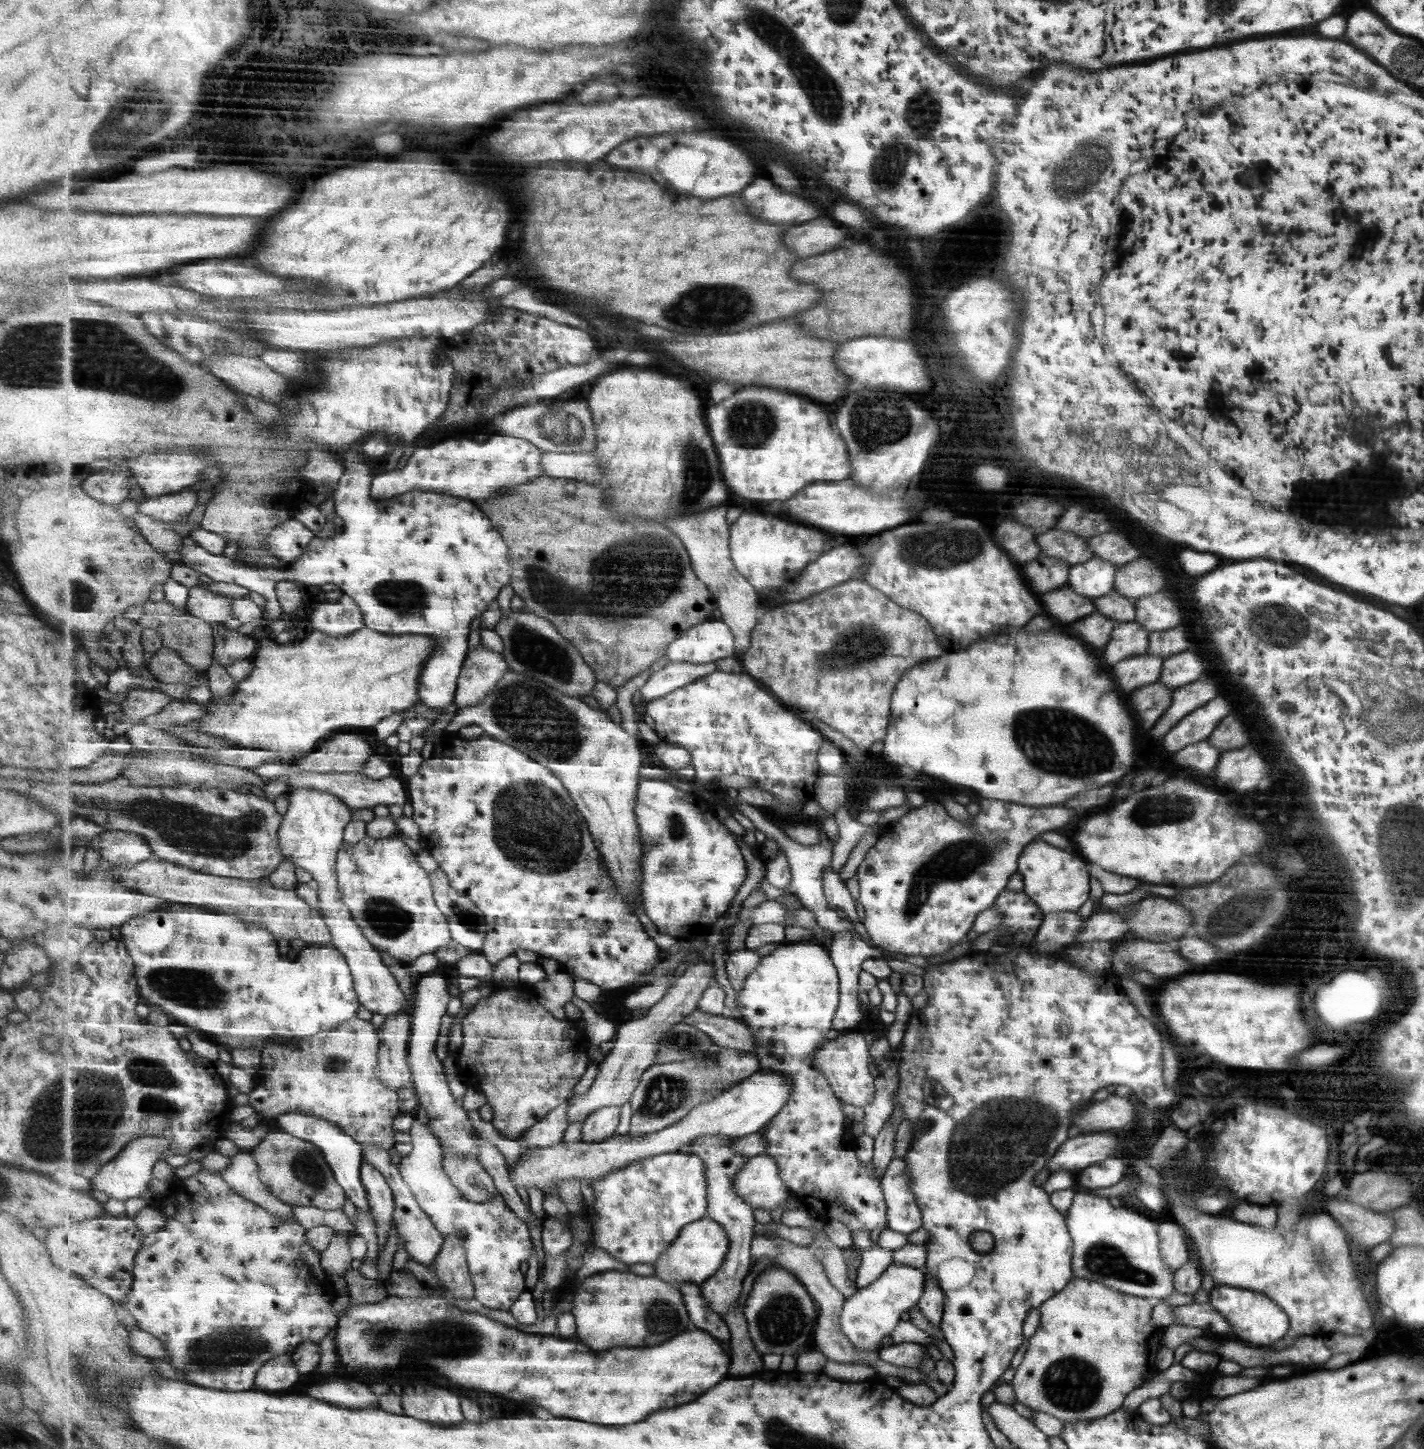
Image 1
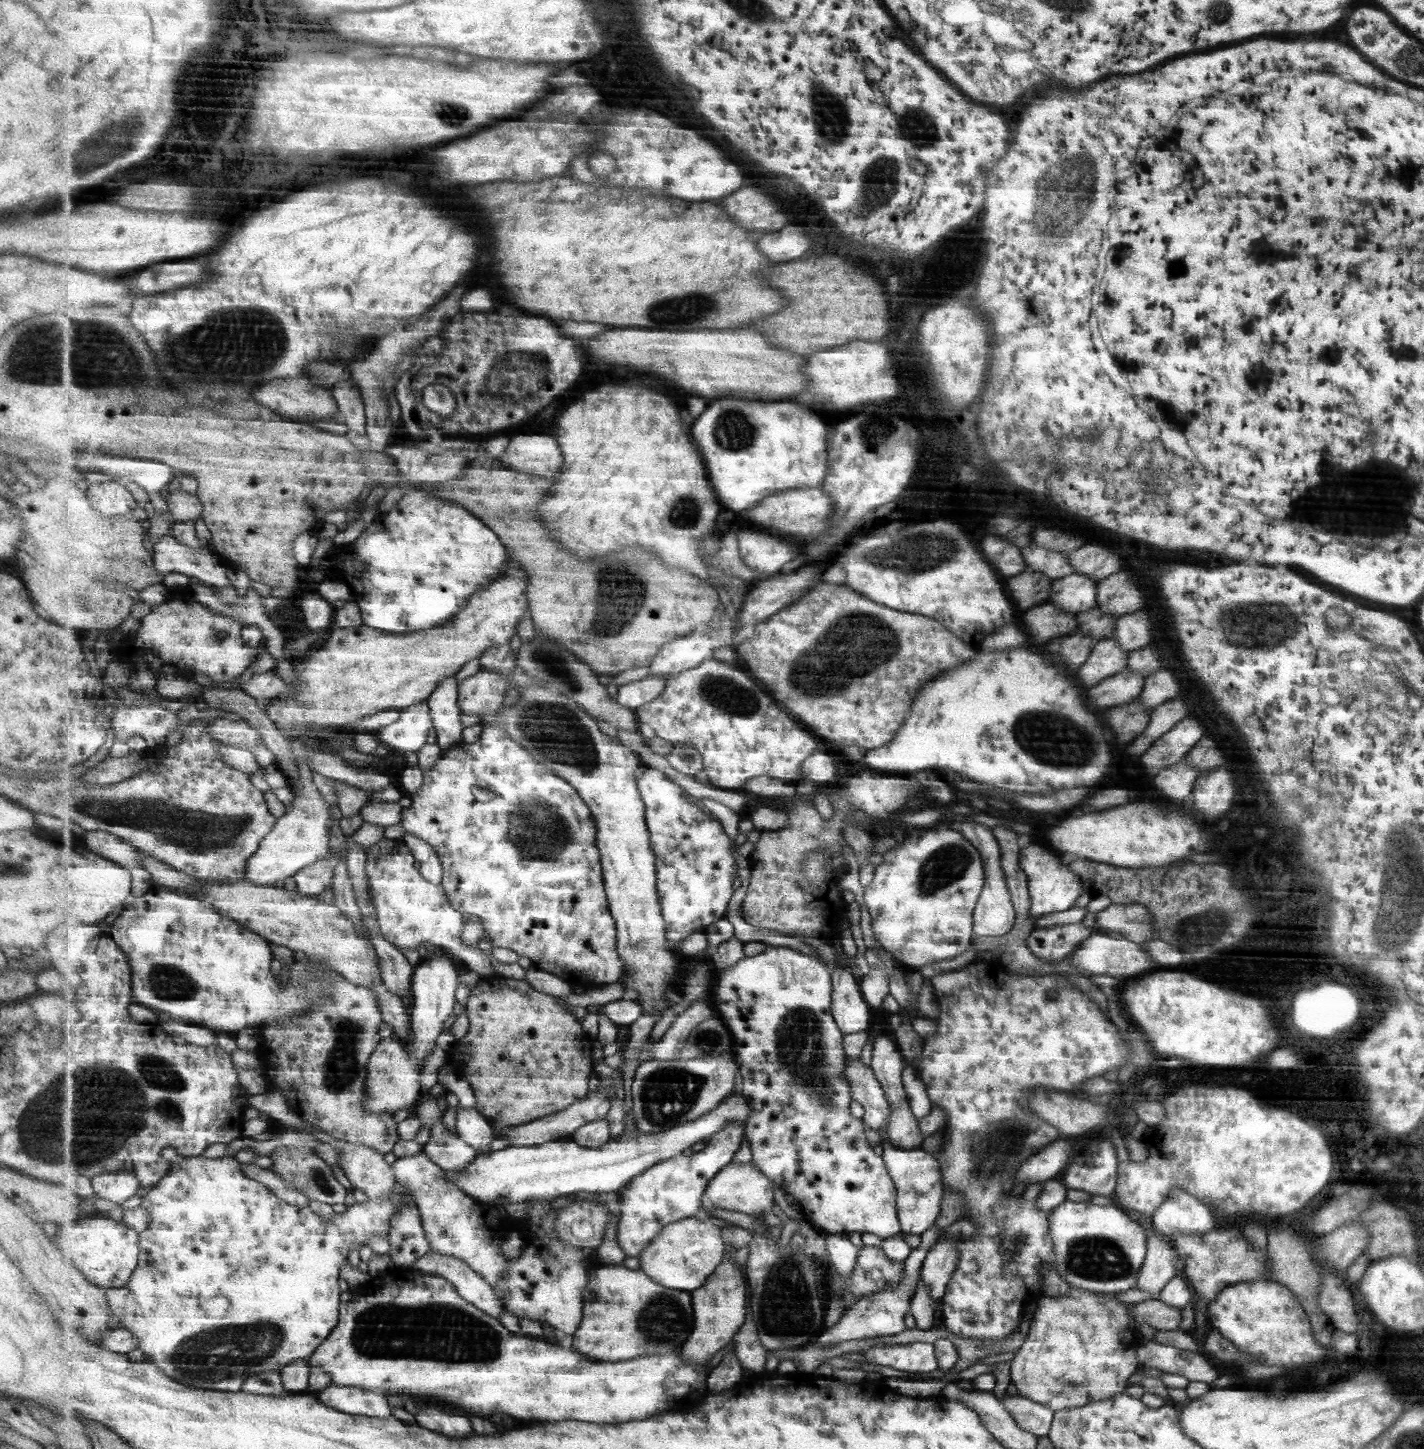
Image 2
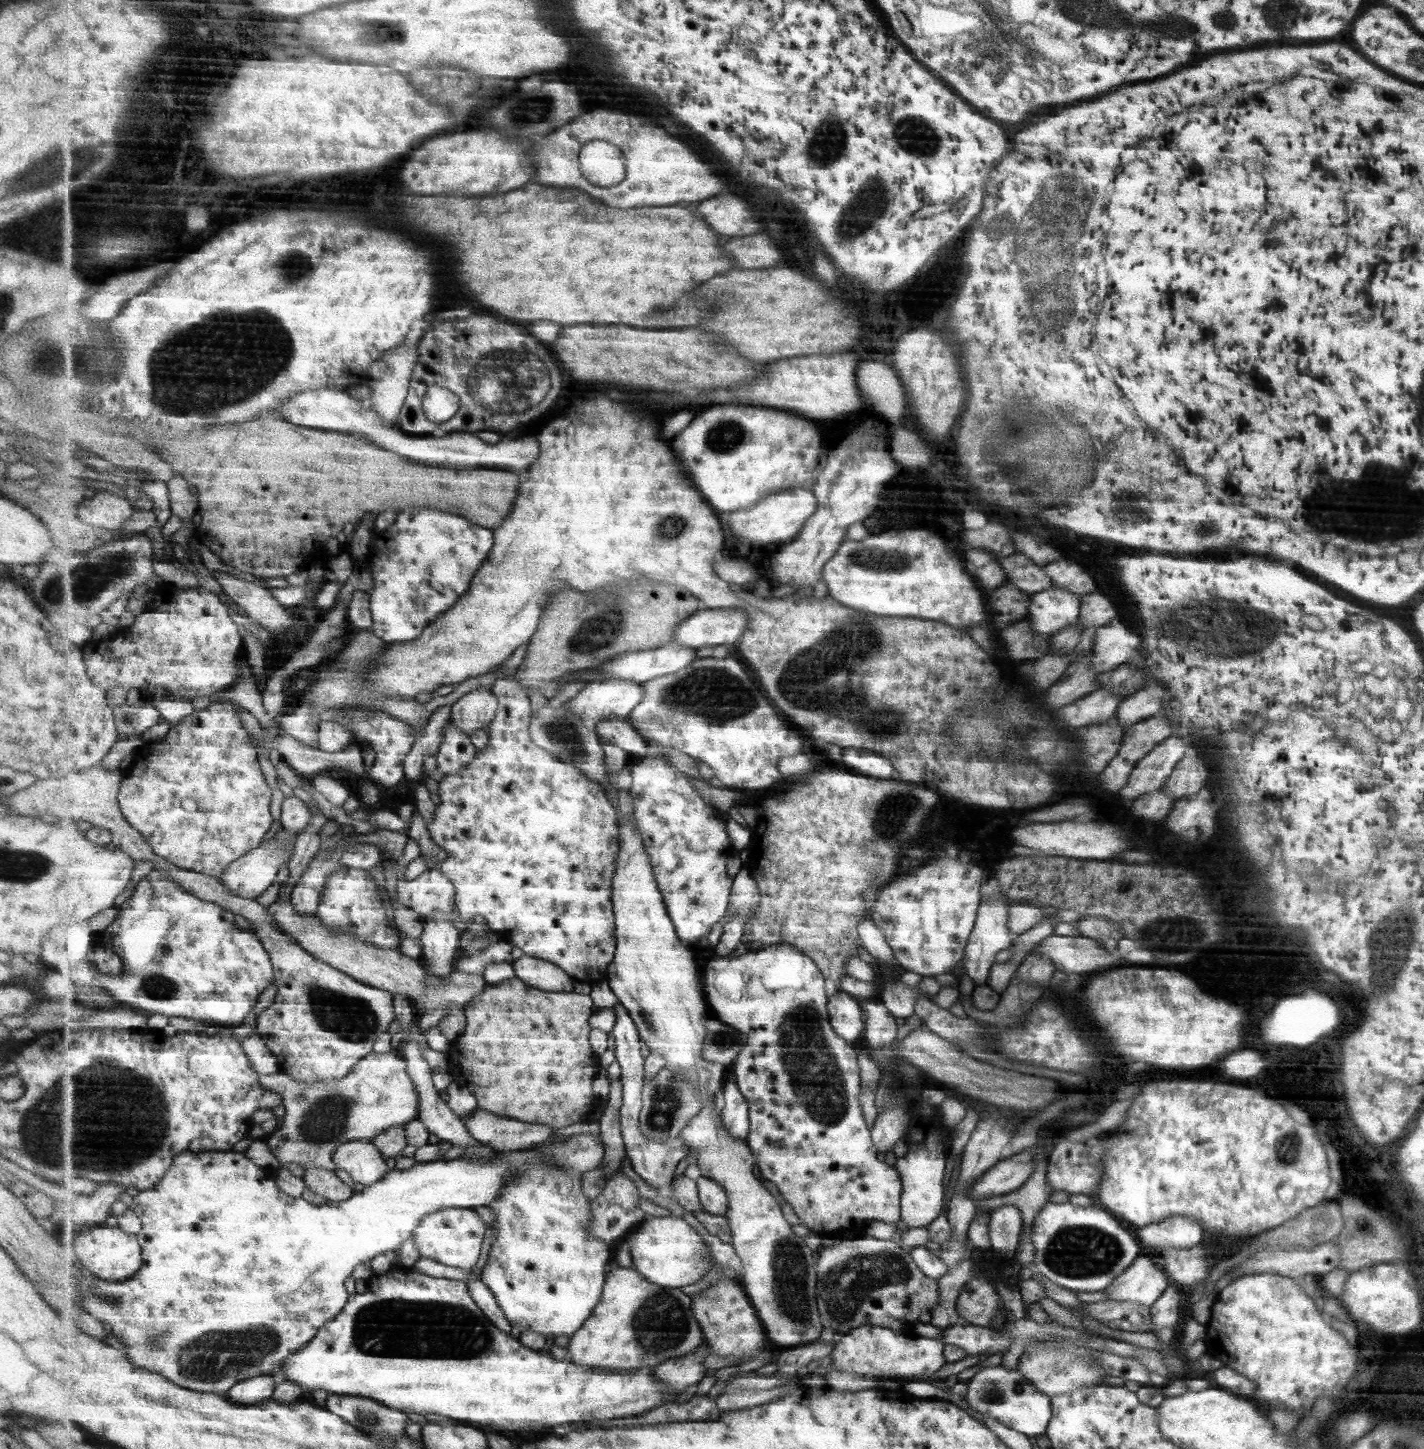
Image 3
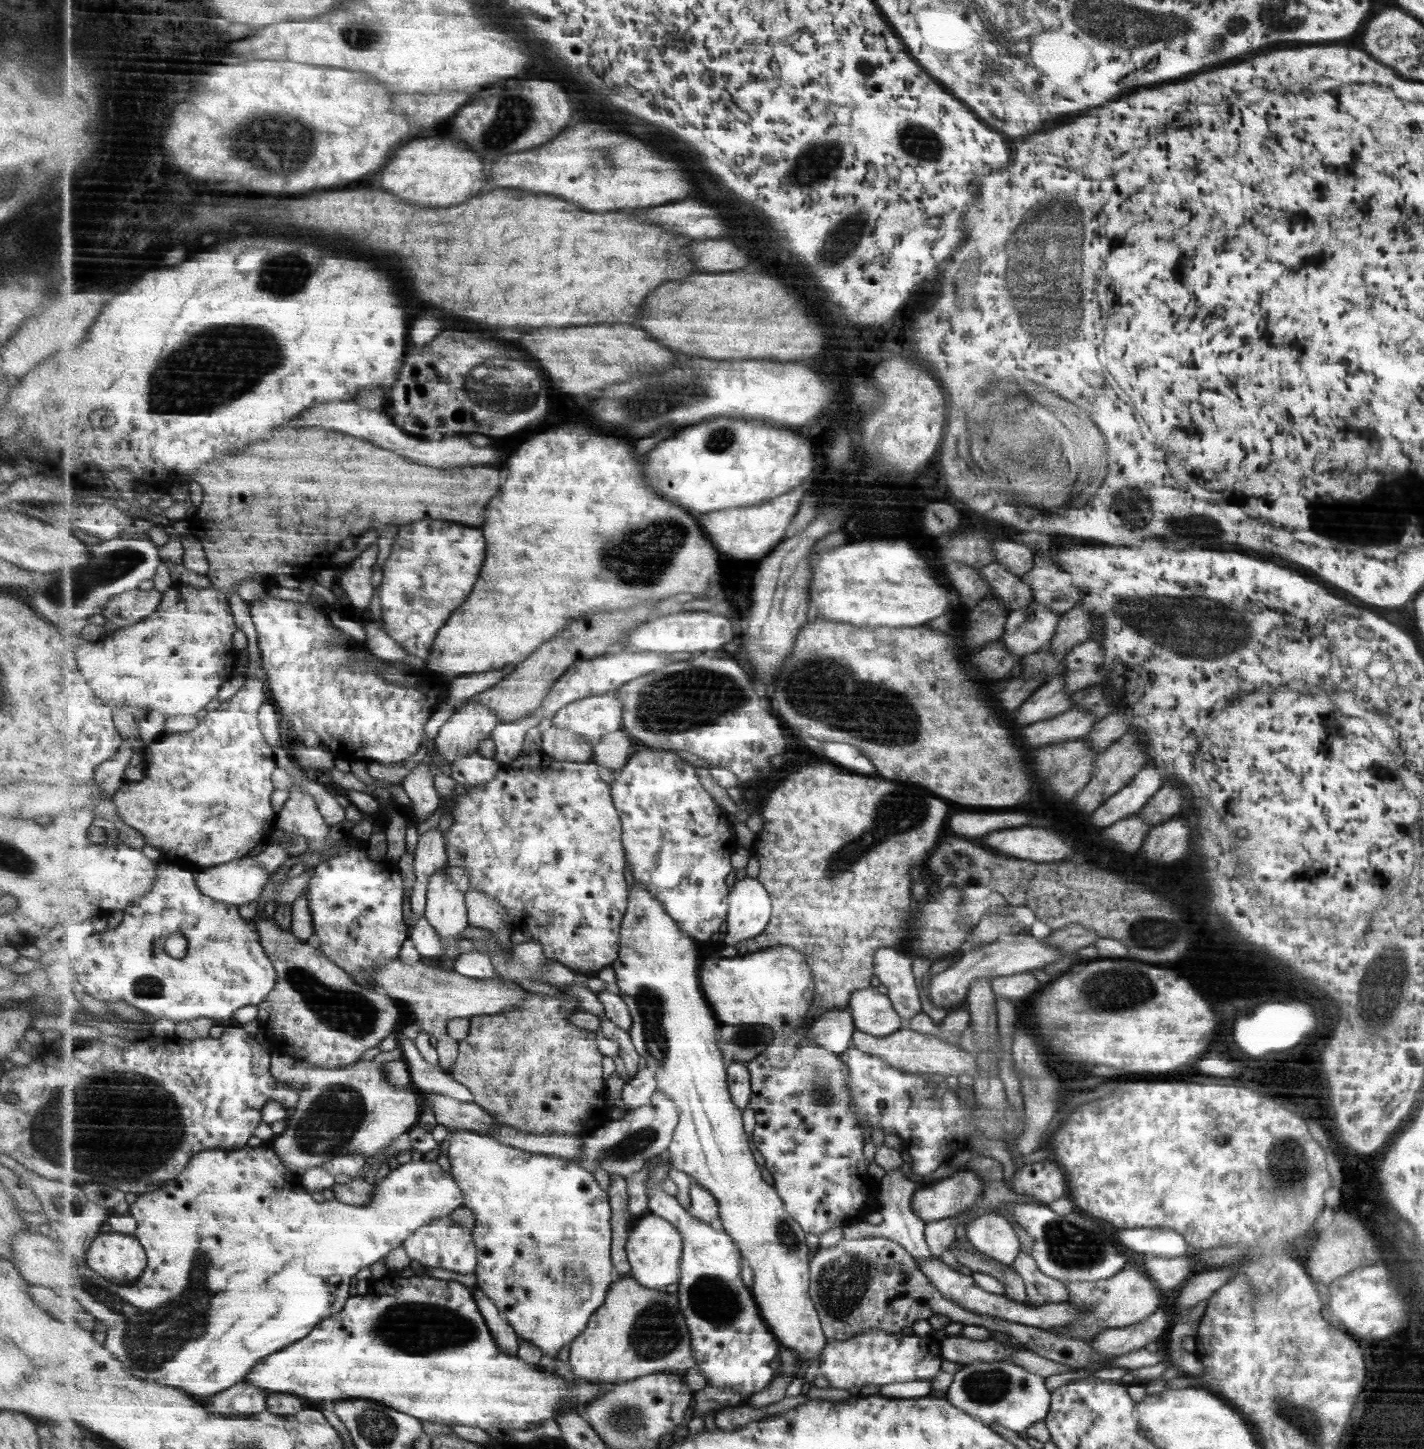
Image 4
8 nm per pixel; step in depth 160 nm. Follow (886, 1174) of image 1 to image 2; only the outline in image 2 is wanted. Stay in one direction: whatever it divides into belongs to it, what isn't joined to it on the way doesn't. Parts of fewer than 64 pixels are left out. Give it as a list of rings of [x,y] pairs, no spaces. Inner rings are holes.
[[[881,1142],[881,1157],[891,1182],[897,1190],[897,1215],[901,1232],[921,1234],[929,1229],[940,1213],[941,1188],[940,1164],[936,1158],[921,1148],[899,1150]]]

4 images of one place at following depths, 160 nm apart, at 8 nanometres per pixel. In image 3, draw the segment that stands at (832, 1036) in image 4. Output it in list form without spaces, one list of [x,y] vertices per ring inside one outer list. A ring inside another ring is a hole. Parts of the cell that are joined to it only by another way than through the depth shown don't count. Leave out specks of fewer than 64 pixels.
[[[839,989],[836,993],[830,994],[828,1011],[835,1033],[843,1036],[843,1040],[849,1045],[864,1036],[866,1020],[861,1000]]]

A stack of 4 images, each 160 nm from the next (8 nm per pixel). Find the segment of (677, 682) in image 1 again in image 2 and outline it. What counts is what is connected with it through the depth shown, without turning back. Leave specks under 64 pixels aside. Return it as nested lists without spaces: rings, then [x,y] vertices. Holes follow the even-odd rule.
[[[649,674],[644,679],[632,681],[618,687],[616,702],[629,710],[637,710],[645,704],[655,701],[665,690],[666,678]]]

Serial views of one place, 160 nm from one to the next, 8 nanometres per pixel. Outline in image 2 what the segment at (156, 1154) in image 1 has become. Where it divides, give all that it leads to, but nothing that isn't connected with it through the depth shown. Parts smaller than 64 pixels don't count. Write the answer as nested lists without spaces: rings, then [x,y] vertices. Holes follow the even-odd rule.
[[[131,1171],[100,1175],[92,1179],[95,1195],[101,1202],[112,1201],[123,1204],[131,1196],[137,1194],[137,1190],[143,1185],[137,1181],[137,1177]]]

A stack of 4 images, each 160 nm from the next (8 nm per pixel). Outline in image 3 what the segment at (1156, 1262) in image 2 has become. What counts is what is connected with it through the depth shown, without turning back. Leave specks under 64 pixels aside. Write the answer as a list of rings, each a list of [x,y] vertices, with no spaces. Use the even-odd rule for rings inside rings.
[[[1139,1256],[1122,1272],[1113,1284],[1102,1288],[1108,1300],[1115,1302],[1132,1302],[1145,1308],[1150,1307],[1170,1286],[1165,1271],[1157,1269],[1149,1256]]]

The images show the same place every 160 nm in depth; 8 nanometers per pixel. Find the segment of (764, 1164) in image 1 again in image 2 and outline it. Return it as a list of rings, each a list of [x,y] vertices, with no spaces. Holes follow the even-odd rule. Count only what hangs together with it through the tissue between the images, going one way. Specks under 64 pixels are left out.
[[[754,1162],[747,1164],[729,1163],[714,1180],[711,1180],[710,1187],[706,1189],[705,1198],[713,1205],[724,1208],[726,1211],[739,1212],[759,1216],[769,1214],[770,1208],[775,1205],[775,1182],[758,1167]]]

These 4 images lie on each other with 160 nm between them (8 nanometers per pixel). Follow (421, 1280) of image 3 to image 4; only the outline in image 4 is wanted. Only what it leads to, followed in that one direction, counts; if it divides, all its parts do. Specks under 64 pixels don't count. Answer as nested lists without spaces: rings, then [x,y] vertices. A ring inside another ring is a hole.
[[[389,1272],[379,1279],[371,1279],[370,1289],[367,1294],[351,1296],[346,1302],[346,1307],[330,1318],[323,1320],[309,1336],[303,1340],[298,1340],[297,1343],[291,1344],[291,1348],[287,1347],[283,1352],[275,1354],[275,1356],[267,1356],[267,1360],[263,1359],[263,1364],[258,1364],[259,1368],[255,1368],[255,1372],[247,1375],[247,1380],[243,1380],[246,1384],[252,1384],[262,1388],[268,1394],[293,1394],[299,1398],[303,1398],[309,1406],[309,1402],[317,1404],[323,1400],[335,1403],[336,1401],[351,1400],[351,1398],[365,1398],[369,1400],[379,1401],[391,1408],[403,1411],[409,1416],[414,1416],[423,1422],[438,1422],[439,1424],[446,1424],[447,1426],[477,1426],[484,1431],[489,1431],[491,1428],[503,1430],[509,1427],[510,1429],[532,1429],[537,1424],[542,1423],[547,1418],[555,1418],[557,1410],[563,1406],[586,1406],[587,1402],[597,1398],[599,1394],[605,1395],[607,1387],[599,1388],[595,1384],[587,1384],[581,1382],[577,1386],[567,1384],[565,1380],[554,1372],[543,1372],[535,1370],[537,1364],[528,1364],[525,1360],[521,1360],[518,1356],[509,1356],[506,1352],[502,1352],[498,1348],[497,1340],[487,1325],[487,1322],[479,1310],[478,1301],[475,1300],[473,1291],[469,1287],[453,1280],[439,1280],[438,1278],[431,1278],[427,1274],[412,1275],[410,1277],[403,1277],[399,1272]]]

